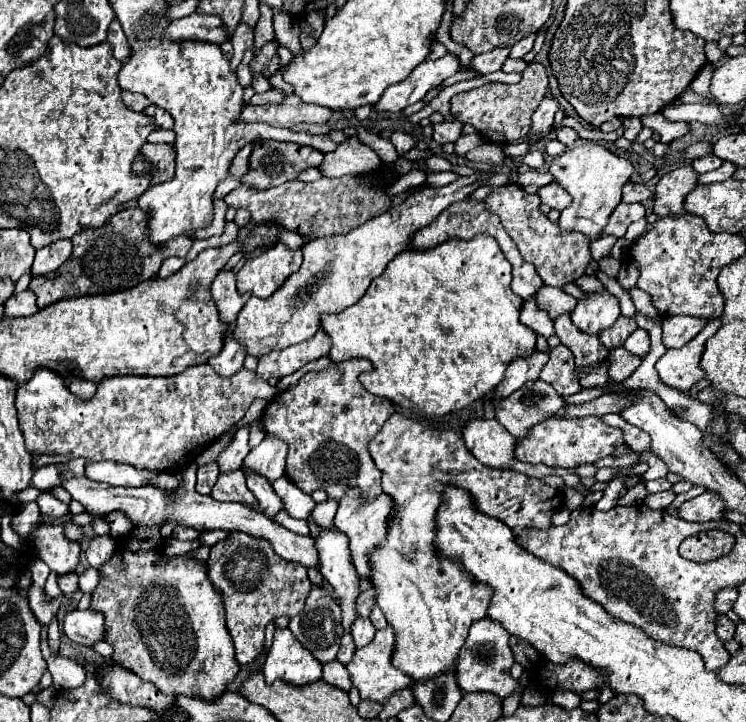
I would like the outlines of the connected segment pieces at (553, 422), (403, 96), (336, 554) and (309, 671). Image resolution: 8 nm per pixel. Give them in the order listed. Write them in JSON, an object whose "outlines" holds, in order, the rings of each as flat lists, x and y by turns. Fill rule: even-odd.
{"outlines":[[[548,418,546,422,534,426,526,438,518,440,516,458,530,464,576,468,580,464,590,464,598,458,610,456,610,452,614,452,620,444,624,444,622,432,604,424,600,418]],[[446,52,438,60,424,60,422,64,418,64,418,68,414,68,414,72,406,80,390,86,384,92,384,96,376,104,376,110,394,112,394,114,400,112,402,108,422,100,422,96,430,88,434,88,434,86,442,84,446,78,454,76,458,72,458,68,460,68,460,60,452,52]],[[336,528,322,530,316,548,320,554,320,572,334,586,334,596,342,608,344,632,350,632,350,624,358,618,356,596,360,594,360,580,350,562,348,540]],[[286,628,276,630,262,674,266,684,282,680,292,686,306,686,322,680,322,664]]]}

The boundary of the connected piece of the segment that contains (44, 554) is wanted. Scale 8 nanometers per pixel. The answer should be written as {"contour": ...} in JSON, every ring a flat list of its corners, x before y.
{"contour":[[38,526,28,540,32,540,30,546,36,548,40,560,46,562,58,576,74,572,80,564,80,544,70,542,64,536,64,528]]}

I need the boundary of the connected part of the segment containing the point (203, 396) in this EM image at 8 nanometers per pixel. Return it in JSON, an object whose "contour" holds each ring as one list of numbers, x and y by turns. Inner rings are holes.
{"contour":[[198,364,186,368,182,374,170,378,148,378,148,376,110,376,100,380,96,394,90,400,82,400,72,394,64,378,50,368,36,368,32,378,20,384,16,394,18,420,30,454,58,454,70,458,86,458,88,464,100,460,124,462,136,468,150,470,178,470,180,466,194,462,214,440,218,440,230,426,244,418,254,398,270,398,276,388,266,380,256,380,254,372,242,370,238,376,220,378,210,364]]}

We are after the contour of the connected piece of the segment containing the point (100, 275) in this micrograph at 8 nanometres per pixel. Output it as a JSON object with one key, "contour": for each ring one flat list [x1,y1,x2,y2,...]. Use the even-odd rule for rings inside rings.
{"contour":[[128,208,124,212,118,212,110,218,108,224,84,230,72,238,74,250,70,260,60,268,60,274,56,278,46,276,34,276,30,282,30,290,36,294,38,308,46,308,58,300,64,298,76,298,86,294,110,294,120,292,130,286,136,286,144,280,150,280,158,274,160,264,170,256,186,256,186,252,192,246,190,238,178,236,170,240,166,248,156,248,146,240,146,212,140,208]]}

